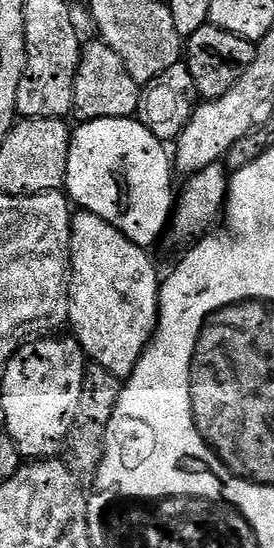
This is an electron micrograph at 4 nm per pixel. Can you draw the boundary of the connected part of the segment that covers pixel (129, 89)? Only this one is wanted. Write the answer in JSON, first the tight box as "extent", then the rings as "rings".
{"extent":[72,38,141,121],"rings":[[[94,38],[86,43],[81,50],[79,70],[75,74],[75,90],[73,91],[72,115],[78,116],[78,121],[98,120],[99,118],[133,118],[136,117],[139,106],[141,88],[127,74],[123,60],[105,41]]]}

